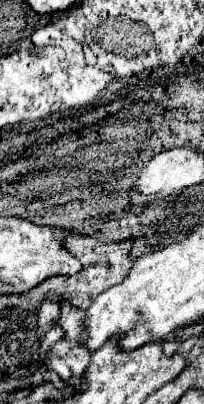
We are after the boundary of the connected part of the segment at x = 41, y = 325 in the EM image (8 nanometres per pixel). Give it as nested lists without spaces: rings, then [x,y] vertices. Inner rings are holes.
[[[44,302],[40,304],[38,310],[38,330],[40,332],[48,332],[50,328],[54,328],[54,320],[60,316],[60,306],[56,302]]]

